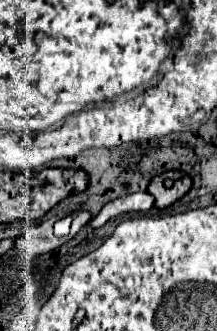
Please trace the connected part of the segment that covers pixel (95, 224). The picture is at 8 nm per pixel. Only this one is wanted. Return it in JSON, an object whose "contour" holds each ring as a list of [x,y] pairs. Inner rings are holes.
{"contour":[[[136,192],[136,194],[128,194],[128,196],[122,196],[118,200],[112,200],[108,202],[100,214],[96,218],[90,220],[90,226],[92,228],[100,228],[104,226],[108,220],[120,216],[120,214],[128,214],[128,212],[148,212],[150,208],[154,206],[154,198],[152,194],[148,192]]]}

